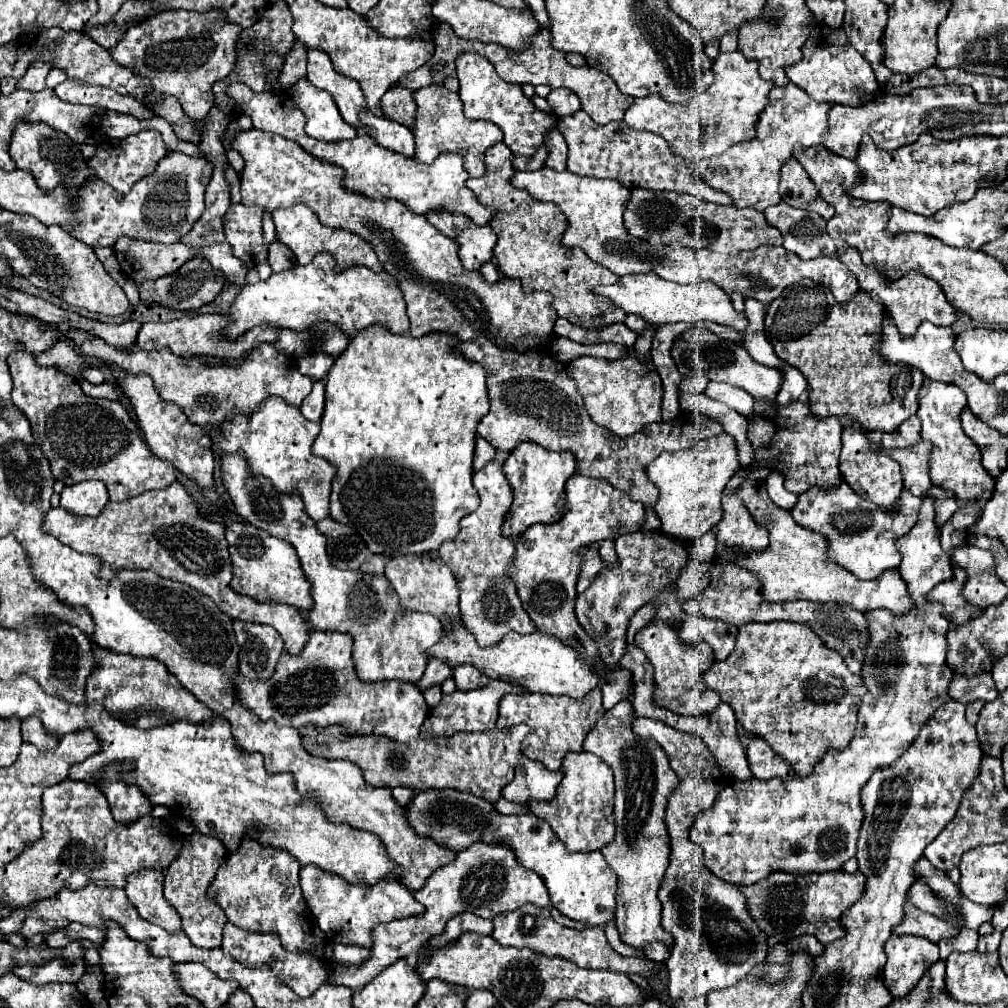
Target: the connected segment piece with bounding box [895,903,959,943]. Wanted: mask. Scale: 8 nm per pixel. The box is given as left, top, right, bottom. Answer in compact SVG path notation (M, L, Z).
M911 903L905 905L905 919L899 927L895 927L895 933L911 933L911 935L923 935L925 939L937 943L945 937L955 937L959 929L943 919L931 917L929 913L923 913L915 909Z

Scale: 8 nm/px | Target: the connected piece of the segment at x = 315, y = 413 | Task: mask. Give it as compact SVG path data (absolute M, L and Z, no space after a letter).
M319 379L313 383L313 391L307 395L307 399L301 405L303 417L319 423L323 413L323 393L325 393L325 379Z

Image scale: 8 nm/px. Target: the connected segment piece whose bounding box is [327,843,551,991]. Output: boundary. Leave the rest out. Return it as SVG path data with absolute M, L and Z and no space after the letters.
M475 843L467 849L457 853L457 859L449 865L439 867L431 877L425 881L421 891L413 893L415 901L425 905L425 911L421 915L391 921L387 925L377 925L375 933L371 933L371 957L363 961L361 965L343 965L343 963L331 963L329 965L329 985L345 985L351 991L363 989L367 981L377 977L387 965L393 965L399 959L415 959L419 955L419 949L435 935L443 933L447 921L463 911L475 913L483 919L493 919L499 913L515 911L523 907L525 903L533 903L537 907L547 907L551 903L547 887L543 879L529 869L523 869L523 865L517 863L517 857L509 845L487 845L487 843Z

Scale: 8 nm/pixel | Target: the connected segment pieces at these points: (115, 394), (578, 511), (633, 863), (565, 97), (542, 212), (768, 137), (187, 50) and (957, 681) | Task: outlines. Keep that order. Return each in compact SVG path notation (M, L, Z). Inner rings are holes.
M83 379L83 381L79 381L79 385L81 385L83 393L87 393L89 397L101 397L101 399L109 399L109 401L119 401L119 397L121 397L121 389L119 389L119 385L115 387L113 381L93 385L93 383Z
M573 475L565 483L565 513L559 523L529 527L515 545L515 555L509 565L509 577L517 585L517 593L523 601L523 609L539 631L561 639L565 645L577 649L585 659L597 659L597 645L581 629L575 617L575 585L581 571L579 549L601 543L605 539L617 539L625 533L635 533L645 523L645 507L607 481Z
M619 701L613 709L605 711L605 715L591 729L583 751L601 757L615 773L617 833L613 843L603 847L601 853L619 881L615 925L621 941L641 949L653 941L673 945L673 937L661 927L661 905L657 899L657 889L669 865L669 833L663 817L667 799L679 785L679 777L655 741L633 735L633 721L635 713L631 701Z
M553 89L549 95L547 95L547 103L551 107L551 111L557 115L557 117L567 117L575 111L581 109L581 101L579 97L573 93L573 91L567 91L567 89Z
M497 143L487 151L485 157L487 173L479 179L467 179L467 187L479 197L479 203L495 209L495 217L491 219L491 227L497 233L495 259L497 267L507 277L519 277L525 291L549 291L553 295L553 309L559 317L567 317L571 323L597 329L611 323L623 323L625 313L607 297L599 297L593 293L593 287L587 283L615 283L619 277L613 275L603 265L591 261L581 249L563 247L563 229L567 229L567 221L563 221L563 213L559 213L557 205L543 203L533 199L527 191L515 189L511 185L511 177L515 175L513 153L507 145Z
M793 83L785 87L773 87L769 93L767 107L763 109L757 125L757 137L743 143L733 145L727 153L719 157L711 157L699 163L699 175L715 189L731 195L737 207L753 207L765 211L771 205L781 201L779 195L779 179L781 167L793 155L793 147L799 143L803 147L819 145L827 135L827 113L831 103L817 103L803 89Z
M219 9L207 13L195 11L163 11L155 17L131 27L123 41L119 41L109 53L113 59L133 73L151 79L151 101L159 101L165 95L179 99L183 111L201 121L213 107L213 83L225 79L235 65L235 43L239 39L239 25L223 21Z
M959 673L953 675L951 685L949 685L949 697L953 701L969 703L969 701L993 701L997 697L995 681L991 673L977 673L975 677L959 677Z

